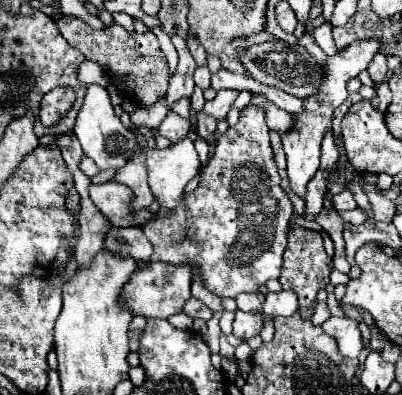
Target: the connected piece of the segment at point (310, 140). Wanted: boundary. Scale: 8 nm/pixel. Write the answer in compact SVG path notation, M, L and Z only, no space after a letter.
M363 39L341 49L337 55L327 57L323 65L323 81L319 85L319 91L303 99L303 113L297 113L293 129L283 133L281 141L283 141L283 151L287 155L287 175L289 175L289 183L295 195L305 197L305 187L315 175L315 171L319 169L321 141L323 141L323 135L331 127L333 109L337 109L347 99L347 81L357 77L361 71L365 71L367 65L373 61L373 57L379 53L379 49L381 49L379 39Z

